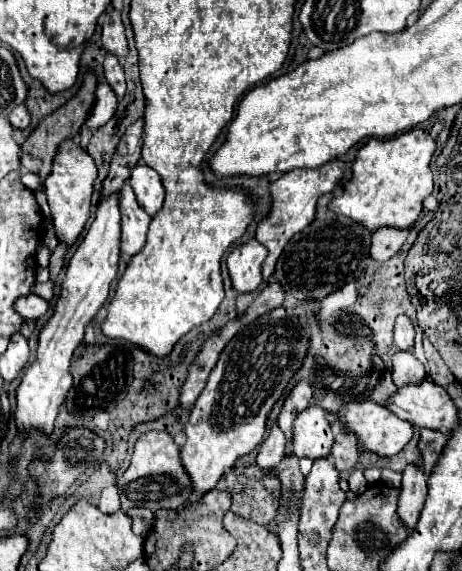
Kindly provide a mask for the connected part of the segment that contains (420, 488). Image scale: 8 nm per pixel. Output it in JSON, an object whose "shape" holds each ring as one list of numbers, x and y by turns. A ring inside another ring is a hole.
{"shape":[[407,466,403,472,403,484,401,484,397,512,409,532,413,532,417,526,425,498,427,498,425,474,419,470,419,466]]}

